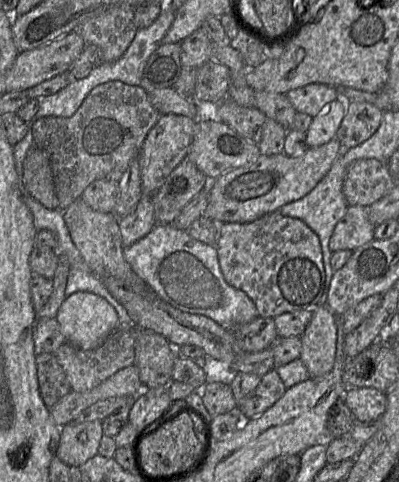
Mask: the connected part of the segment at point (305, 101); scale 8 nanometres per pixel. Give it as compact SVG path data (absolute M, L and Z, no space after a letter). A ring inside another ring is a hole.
M308 84L285 95L296 112L305 113L313 118L339 98L338 89L325 84Z

